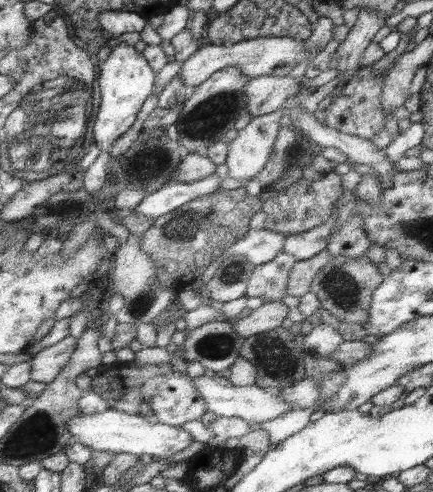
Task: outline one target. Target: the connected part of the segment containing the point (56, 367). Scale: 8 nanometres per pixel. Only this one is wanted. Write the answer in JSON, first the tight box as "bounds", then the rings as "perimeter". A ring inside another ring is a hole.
{"bounds":[31,334,77,383],"perimeter":[[[69,334],[65,339],[43,348],[31,358],[31,379],[36,382],[51,383],[69,363],[77,338]]]}

